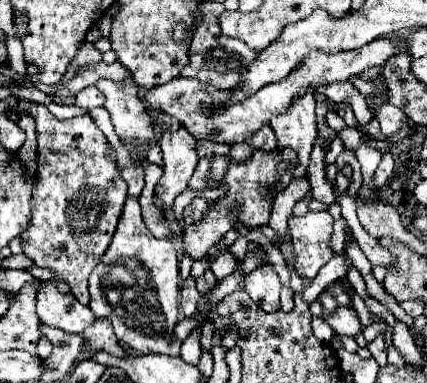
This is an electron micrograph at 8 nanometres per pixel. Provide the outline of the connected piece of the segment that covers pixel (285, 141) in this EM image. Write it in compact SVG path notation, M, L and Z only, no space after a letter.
M308 89L298 101L294 101L294 105L286 113L270 121L270 127L276 135L276 149L292 149L298 155L298 165L292 169L294 179L306 177L308 173L310 153L318 137L314 107L314 91Z

